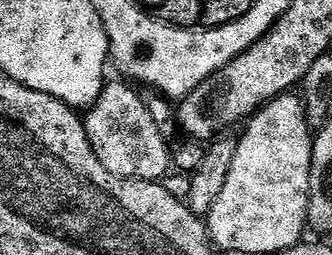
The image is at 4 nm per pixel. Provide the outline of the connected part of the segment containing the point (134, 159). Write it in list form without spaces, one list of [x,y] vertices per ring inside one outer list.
[[[109,82],[95,105],[87,108],[83,121],[90,145],[98,161],[102,161],[102,165],[118,177],[141,179],[147,183],[163,180],[168,166],[171,168],[174,163],[169,140],[165,139],[158,125],[154,125],[141,92],[136,92],[135,86],[124,83]]]

